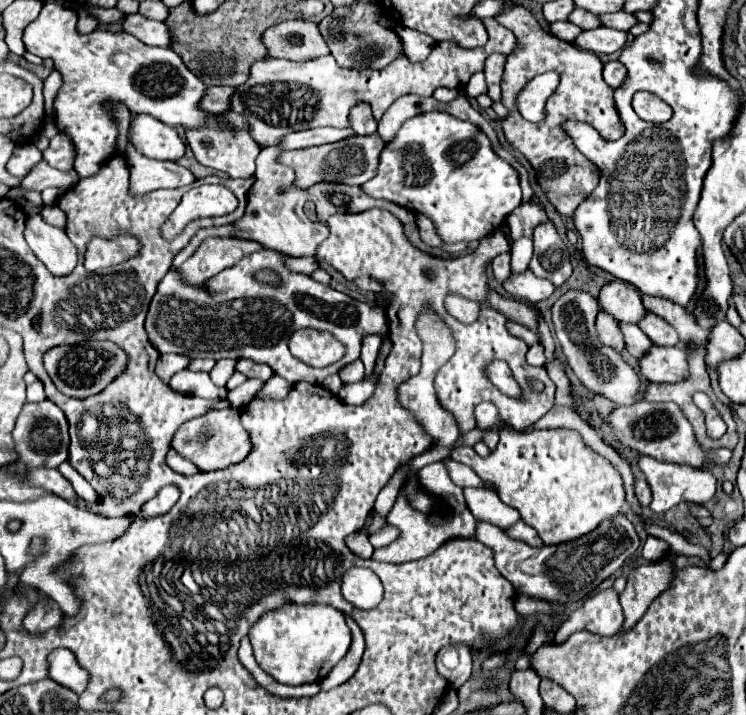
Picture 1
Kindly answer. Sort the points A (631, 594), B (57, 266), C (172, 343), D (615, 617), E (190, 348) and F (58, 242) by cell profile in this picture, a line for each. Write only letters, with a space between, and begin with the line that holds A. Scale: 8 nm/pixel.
A
B F
C E
D

